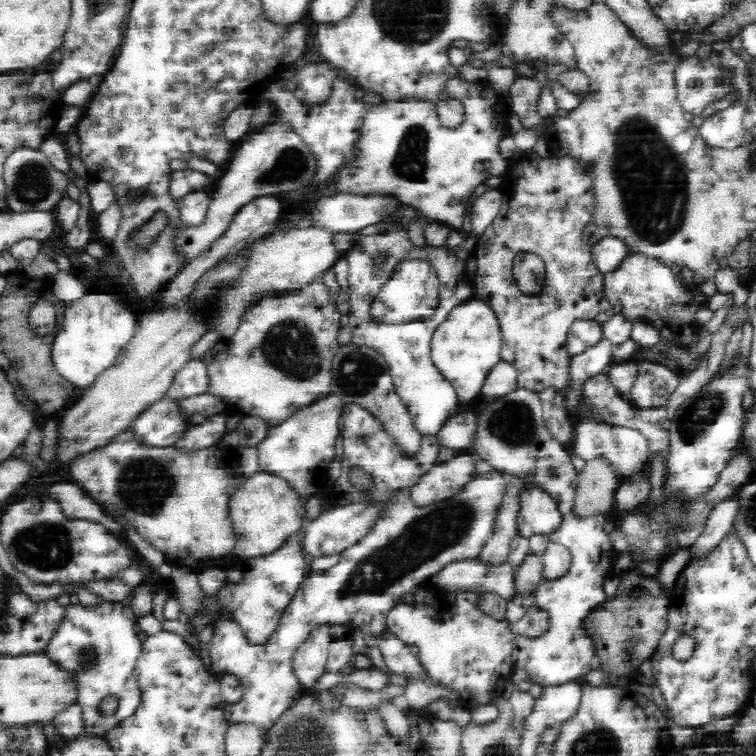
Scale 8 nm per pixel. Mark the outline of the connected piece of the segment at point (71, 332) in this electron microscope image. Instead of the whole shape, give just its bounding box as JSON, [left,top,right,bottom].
[51,293,138,386]

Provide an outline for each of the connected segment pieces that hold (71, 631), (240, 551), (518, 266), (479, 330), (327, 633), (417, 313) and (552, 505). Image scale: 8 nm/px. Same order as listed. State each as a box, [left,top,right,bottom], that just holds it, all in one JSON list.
[[42,602,141,735],[226,470,307,558],[513,253,545,295],[431,298,502,406],[290,624,331,689],[369,258,439,324],[518,486,563,538]]

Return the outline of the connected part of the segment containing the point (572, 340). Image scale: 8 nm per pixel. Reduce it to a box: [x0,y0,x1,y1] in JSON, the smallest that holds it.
[566,319,603,356]

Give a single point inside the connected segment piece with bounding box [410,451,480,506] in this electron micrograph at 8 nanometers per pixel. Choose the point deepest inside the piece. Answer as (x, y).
(444, 480)

